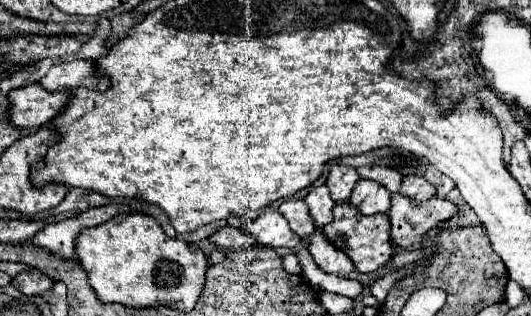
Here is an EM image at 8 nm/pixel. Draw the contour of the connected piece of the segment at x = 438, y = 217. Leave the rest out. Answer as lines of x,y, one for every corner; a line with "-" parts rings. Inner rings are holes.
395,193
391,197
391,239
395,247
409,249
415,243
423,243
425,233
441,223
445,223
449,217
457,213
457,207
441,197
433,197
429,201
415,201
411,197
403,197
401,193

